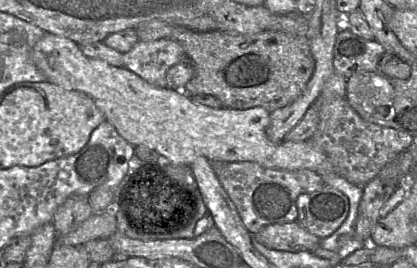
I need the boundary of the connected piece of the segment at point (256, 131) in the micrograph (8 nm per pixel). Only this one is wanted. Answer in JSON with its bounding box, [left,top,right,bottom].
[32,32,336,173]

